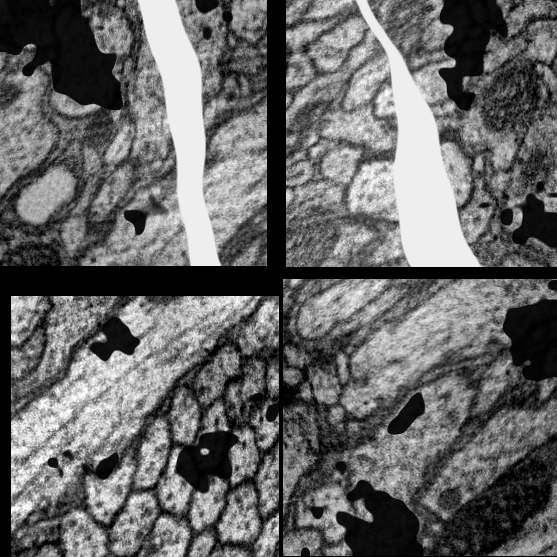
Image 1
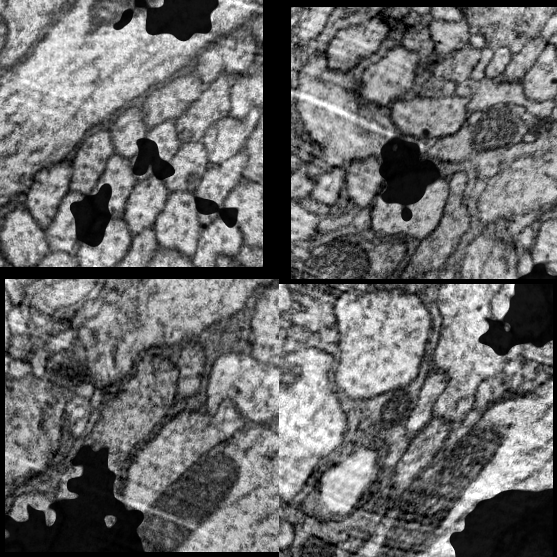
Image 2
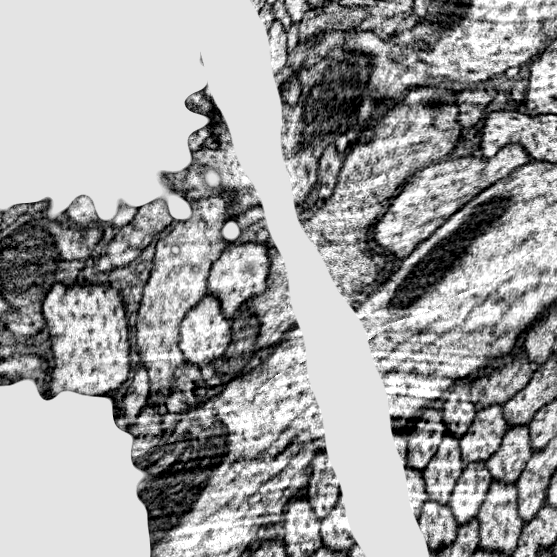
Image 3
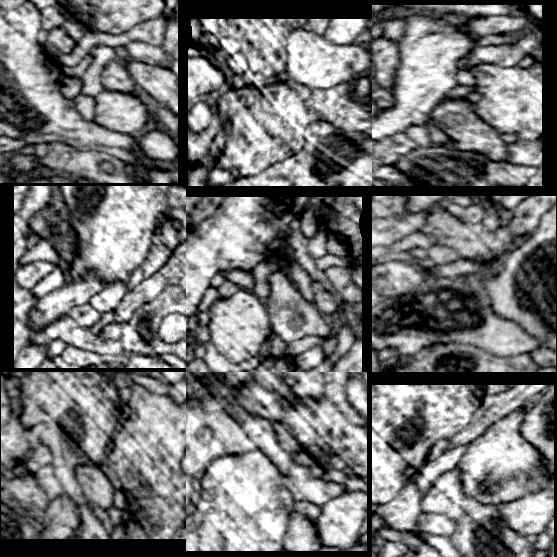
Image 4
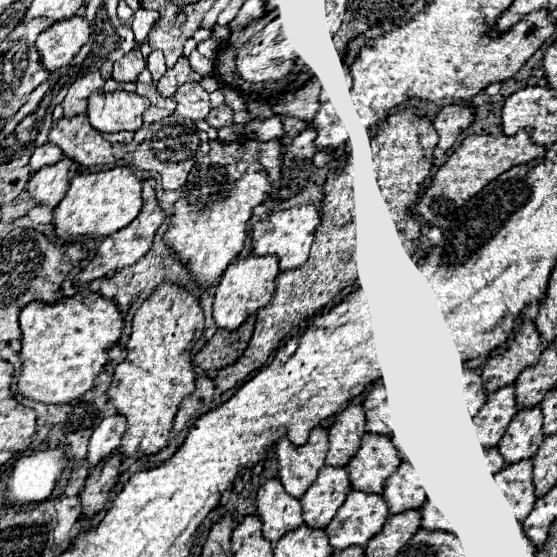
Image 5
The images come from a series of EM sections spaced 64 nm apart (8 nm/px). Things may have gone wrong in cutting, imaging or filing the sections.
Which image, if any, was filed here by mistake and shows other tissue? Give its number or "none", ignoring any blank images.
4

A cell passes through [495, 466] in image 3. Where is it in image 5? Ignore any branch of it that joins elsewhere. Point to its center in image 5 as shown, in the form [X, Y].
[521, 441]

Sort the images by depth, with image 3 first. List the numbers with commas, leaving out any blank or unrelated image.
3, 2, 1, 5

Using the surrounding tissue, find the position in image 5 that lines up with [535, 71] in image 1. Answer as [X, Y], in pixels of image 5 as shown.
[194, 121]

